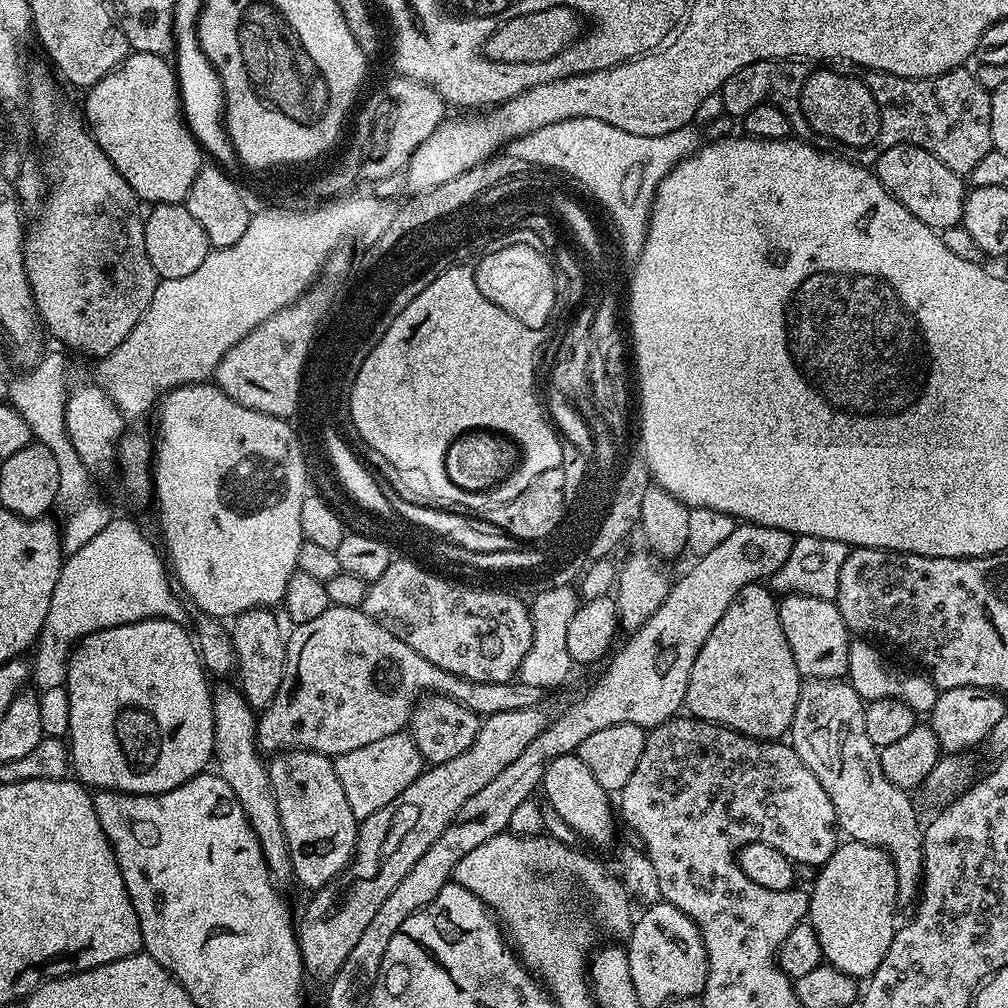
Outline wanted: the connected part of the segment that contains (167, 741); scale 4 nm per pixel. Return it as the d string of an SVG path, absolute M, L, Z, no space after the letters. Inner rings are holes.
M163 618L115 624L113 628L91 632L89 636L85 636L83 640L79 641L78 647L71 653L66 681L70 698L70 726L67 739L70 741L70 768L79 783L91 786L96 790L133 792L135 796L157 796L182 786L187 780L200 775L209 767L208 760L210 764L216 750L214 710L212 709L213 689L208 688L209 677L206 675L206 669L200 659L196 641L190 635L189 629L187 632L182 625L180 620Z

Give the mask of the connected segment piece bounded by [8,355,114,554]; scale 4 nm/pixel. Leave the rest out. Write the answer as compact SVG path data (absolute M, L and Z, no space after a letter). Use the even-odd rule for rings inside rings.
M45 355L31 369L29 376L12 376L8 382L8 400L13 408L18 410L18 414L22 414L22 418L26 418L26 424L30 426L33 437L39 443L46 445L50 450L50 454L54 454L55 460L58 461L58 494L60 495L58 504L62 509L64 507L64 524L62 520L62 531L60 534L60 546L65 553L71 554L82 550L82 546L86 546L86 542L90 542L90 538L94 538L94 534L100 531L110 523L114 518L114 512L104 505L103 500L96 494L93 477L89 476L86 466L82 462L82 458L78 456L78 450L74 448L68 430L64 425L64 407L68 401L68 393L70 391L70 383L68 384L68 372L64 369L64 360L60 356Z

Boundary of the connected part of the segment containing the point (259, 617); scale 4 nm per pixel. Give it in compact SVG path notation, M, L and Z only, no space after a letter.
M251 608L240 613L230 624L236 655L235 671L240 672L238 687L254 710L268 707L282 686L282 674L286 670L286 632L280 629L280 620L274 613L272 608Z

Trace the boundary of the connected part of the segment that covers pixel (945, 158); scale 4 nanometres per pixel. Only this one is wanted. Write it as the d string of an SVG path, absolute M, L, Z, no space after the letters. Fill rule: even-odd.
M844 62L844 86L838 88L832 94L842 98L848 118L854 120L856 138L860 136L862 142L848 142L852 144L852 150L844 148L844 159L853 160L856 164L865 166L875 165L876 159L890 146L899 144L913 144L922 146L922 150L930 150L938 162L950 166L950 170L961 174L967 174L986 158L986 154L993 151L990 138L990 106L992 105L992 93L987 92L982 86L979 75L975 71L967 72L967 67L961 66L950 70L946 74L931 76L925 80L911 80L905 76L892 76L888 72L878 72L871 68L858 68L855 64Z

